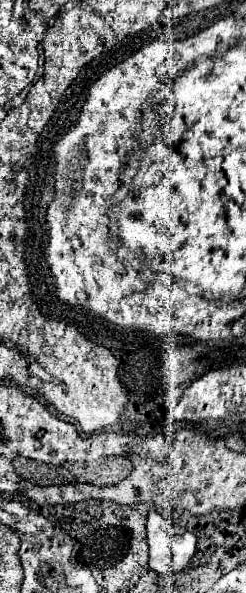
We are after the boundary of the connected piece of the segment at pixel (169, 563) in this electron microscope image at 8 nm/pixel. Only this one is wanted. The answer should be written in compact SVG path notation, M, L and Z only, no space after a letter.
M157 511L147 515L147 545L149 567L159 575L179 573L195 555L195 535L169 523Z

